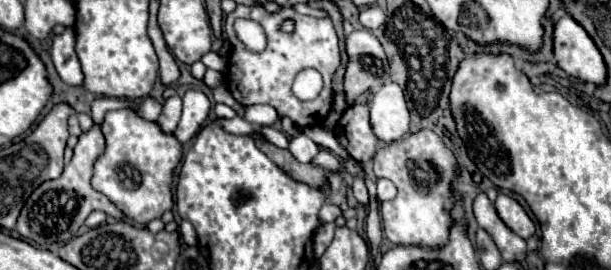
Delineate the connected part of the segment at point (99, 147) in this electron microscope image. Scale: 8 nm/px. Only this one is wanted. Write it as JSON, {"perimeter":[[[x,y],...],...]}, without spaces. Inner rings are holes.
{"perimeter":[[[95,125],[89,133],[79,137],[79,143],[75,145],[73,159],[69,165],[65,165],[63,175],[59,179],[45,181],[27,199],[27,203],[19,215],[19,221],[17,221],[17,231],[19,231],[21,239],[25,239],[27,243],[33,243],[35,247],[43,247],[43,245],[49,247],[53,243],[67,243],[83,227],[87,215],[95,209],[101,209],[115,219],[125,217],[115,205],[111,205],[107,201],[105,195],[95,191],[89,183],[91,175],[93,175],[93,163],[103,153],[103,149],[105,149],[105,139],[103,139],[99,125]]]}

